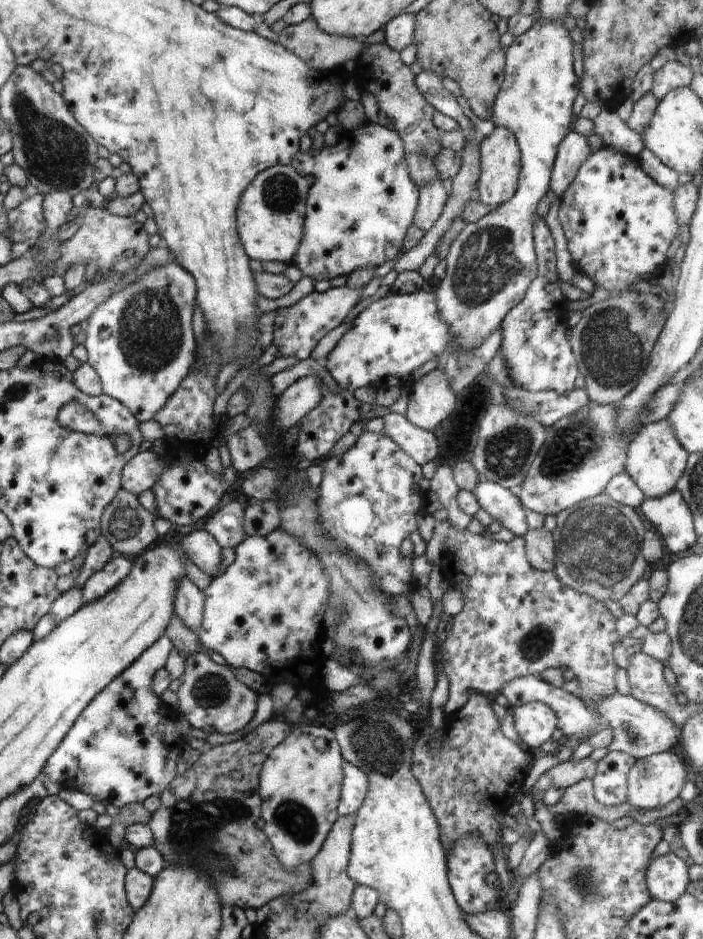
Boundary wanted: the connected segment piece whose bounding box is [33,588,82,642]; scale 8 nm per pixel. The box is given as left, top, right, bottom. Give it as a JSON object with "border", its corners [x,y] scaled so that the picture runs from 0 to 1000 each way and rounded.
{"border":[[[100,626],[97,630],[85,633],[47,669],[48,684],[65,679],[80,667],[91,662],[97,656],[102,656],[115,645],[117,628],[114,626]]]}

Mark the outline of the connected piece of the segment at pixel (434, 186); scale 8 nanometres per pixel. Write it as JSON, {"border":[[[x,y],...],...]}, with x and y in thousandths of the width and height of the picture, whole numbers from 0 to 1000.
{"border":[[[626,188],[623,192],[615,192],[612,196],[595,199],[595,219],[589,228],[587,240],[603,247],[626,232],[634,212],[639,208],[639,200]]]}

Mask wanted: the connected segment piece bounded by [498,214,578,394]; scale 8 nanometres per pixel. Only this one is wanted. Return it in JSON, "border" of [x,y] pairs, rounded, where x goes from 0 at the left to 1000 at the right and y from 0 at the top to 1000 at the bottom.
{"border":[[[762,228],[757,241],[760,241],[760,245],[757,245],[757,249],[760,249],[760,268],[762,268],[762,279],[765,280],[764,293],[751,304],[743,322],[734,324],[714,341],[708,354],[713,359],[708,373],[714,375],[714,381],[717,381],[720,390],[723,390],[723,398],[725,398],[725,403],[728,403],[728,407],[734,412],[758,419],[788,416],[794,420],[805,420],[817,413],[817,405],[822,400],[822,389],[814,375],[808,357],[811,332],[805,324],[811,321],[797,308],[798,297],[794,295],[794,289],[791,288],[788,255],[785,255],[785,248],[782,248],[780,240],[771,230]]]}

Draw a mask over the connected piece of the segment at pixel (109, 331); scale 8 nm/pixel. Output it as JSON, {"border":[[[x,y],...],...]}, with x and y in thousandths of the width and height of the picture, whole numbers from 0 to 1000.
{"border":[[[245,279],[236,283],[213,285],[205,294],[196,296],[196,300],[151,317],[125,338],[122,358],[114,362],[125,376],[124,386],[137,394],[147,419],[176,430],[198,450],[222,443],[222,439],[248,421],[276,389],[279,361],[273,353],[273,333],[279,315],[276,295],[253,280]]]}

